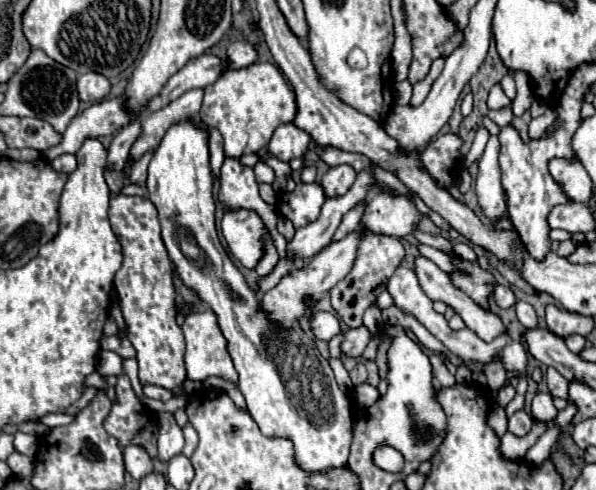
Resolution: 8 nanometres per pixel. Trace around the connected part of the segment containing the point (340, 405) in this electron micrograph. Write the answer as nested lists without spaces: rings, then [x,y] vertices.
[[[194,121],[172,125],[148,167],[148,197],[158,209],[162,239],[168,255],[176,267],[178,277],[184,285],[198,295],[202,303],[216,315],[218,327],[228,341],[228,355],[234,361],[238,373],[238,387],[246,399],[250,417],[256,421],[266,437],[282,435],[294,441],[296,461],[304,471],[326,471],[330,467],[344,467],[348,463],[350,443],[352,443],[352,413],[350,399],[338,387],[328,361],[316,349],[312,337],[308,337],[300,327],[286,329],[276,321],[270,321],[266,311],[260,307],[260,299],[254,289],[246,283],[244,275],[234,267],[228,253],[220,245],[216,225],[214,225],[214,197],[212,197],[214,177],[208,165],[208,141],[206,133],[194,127]]]

